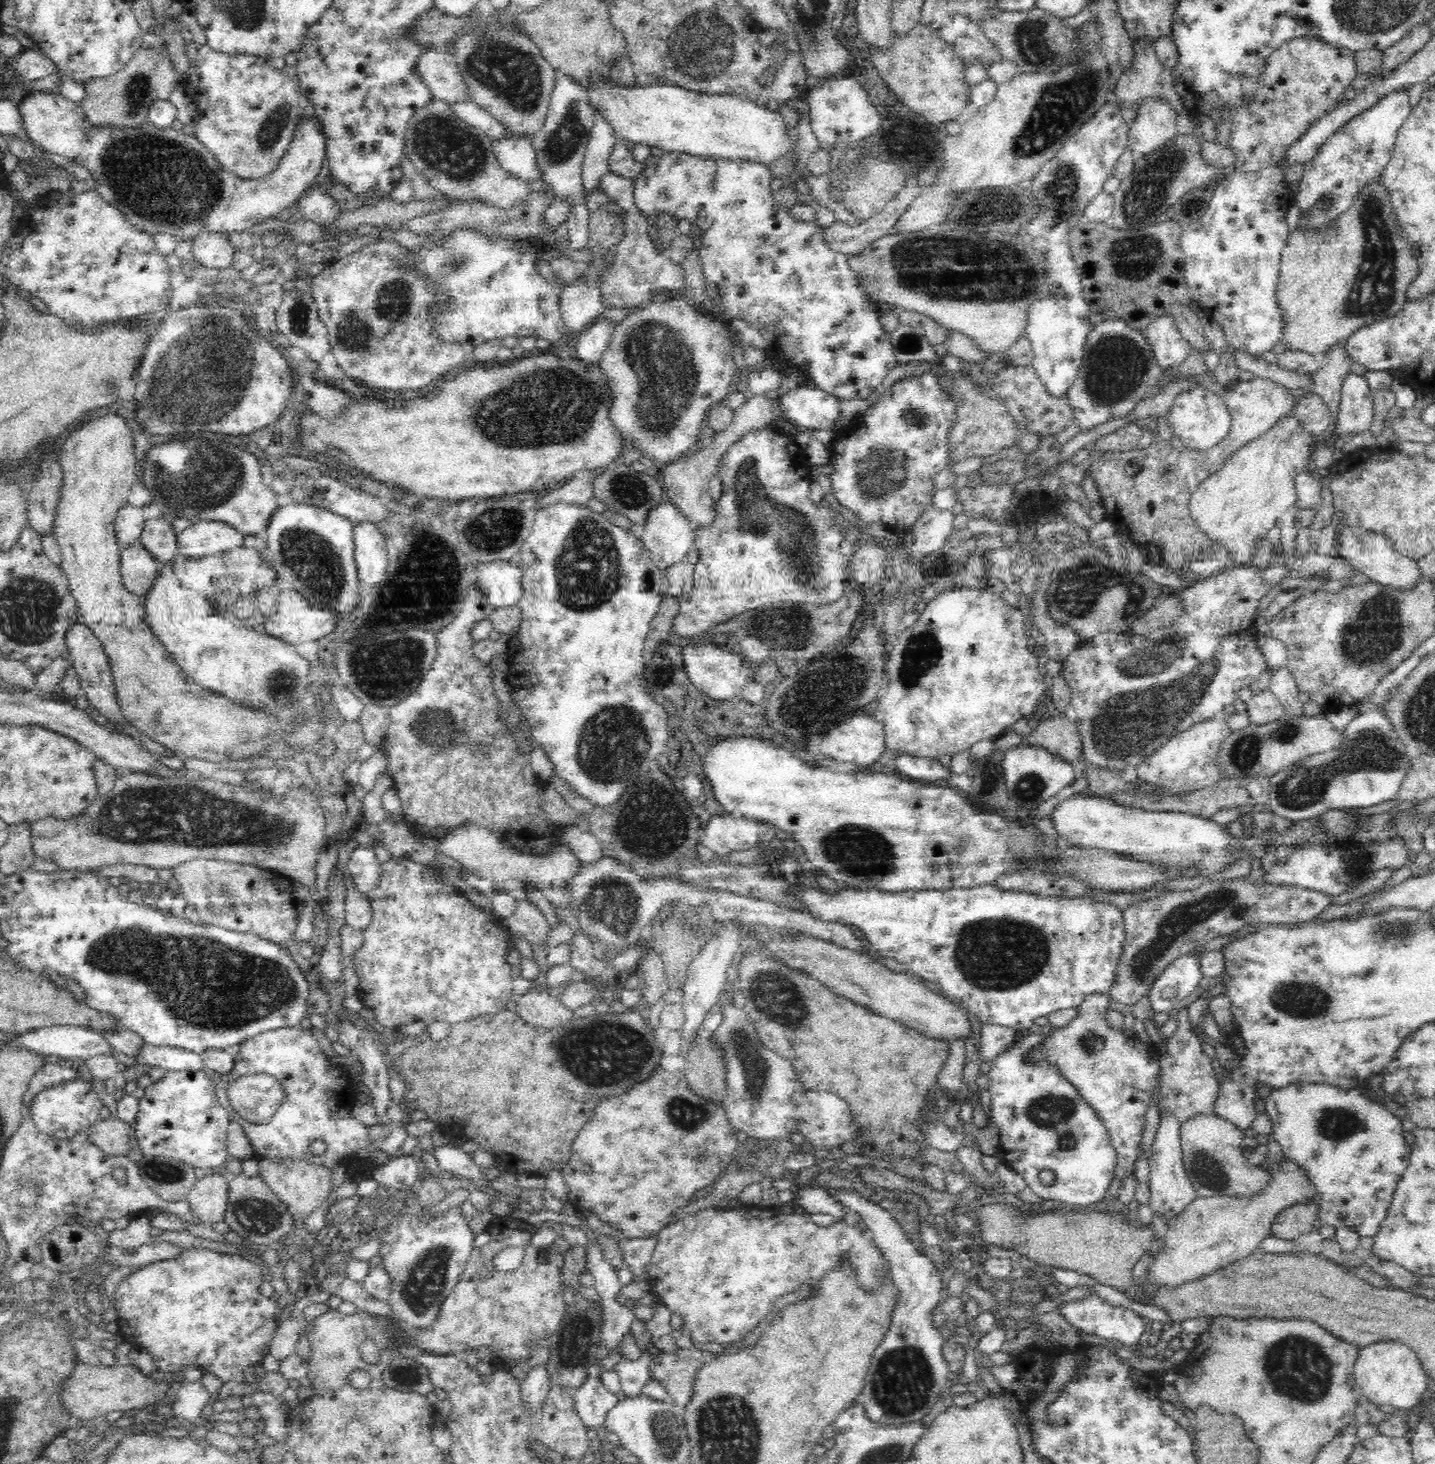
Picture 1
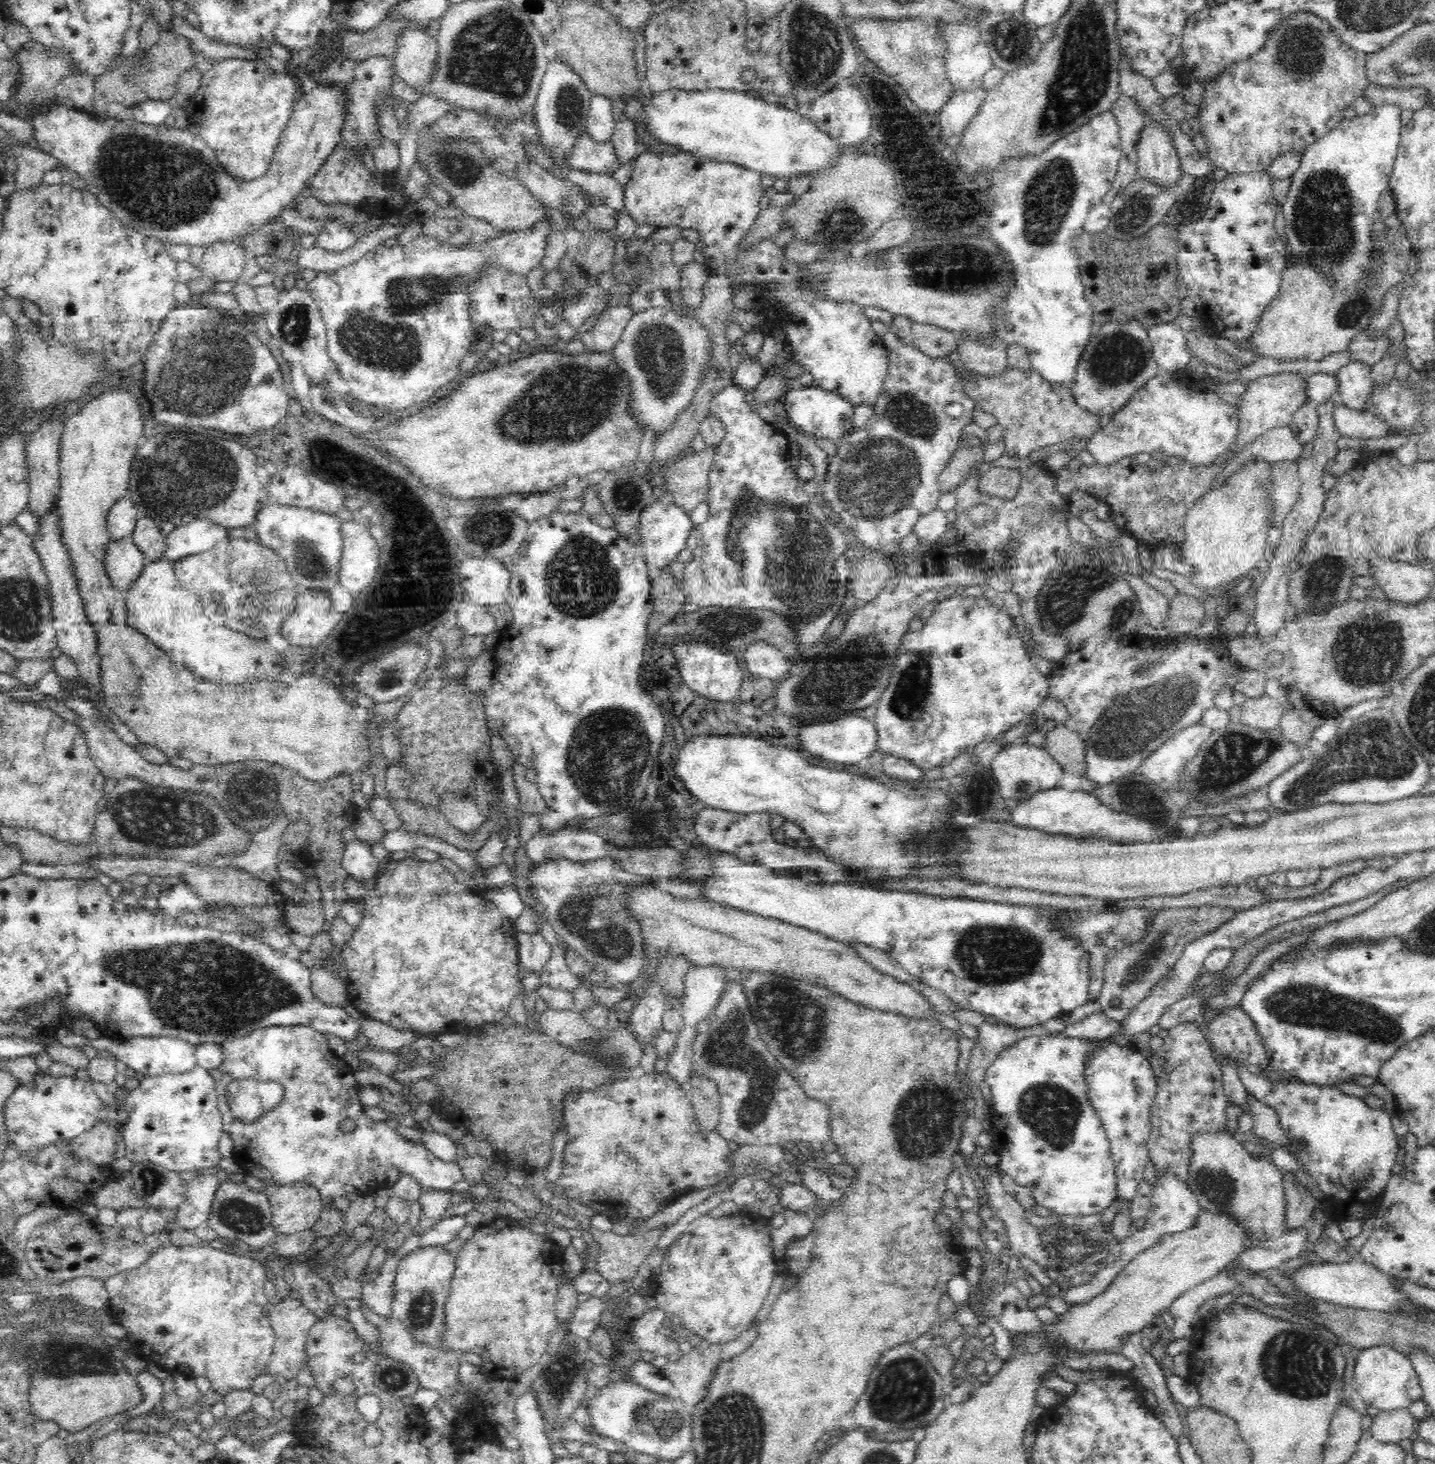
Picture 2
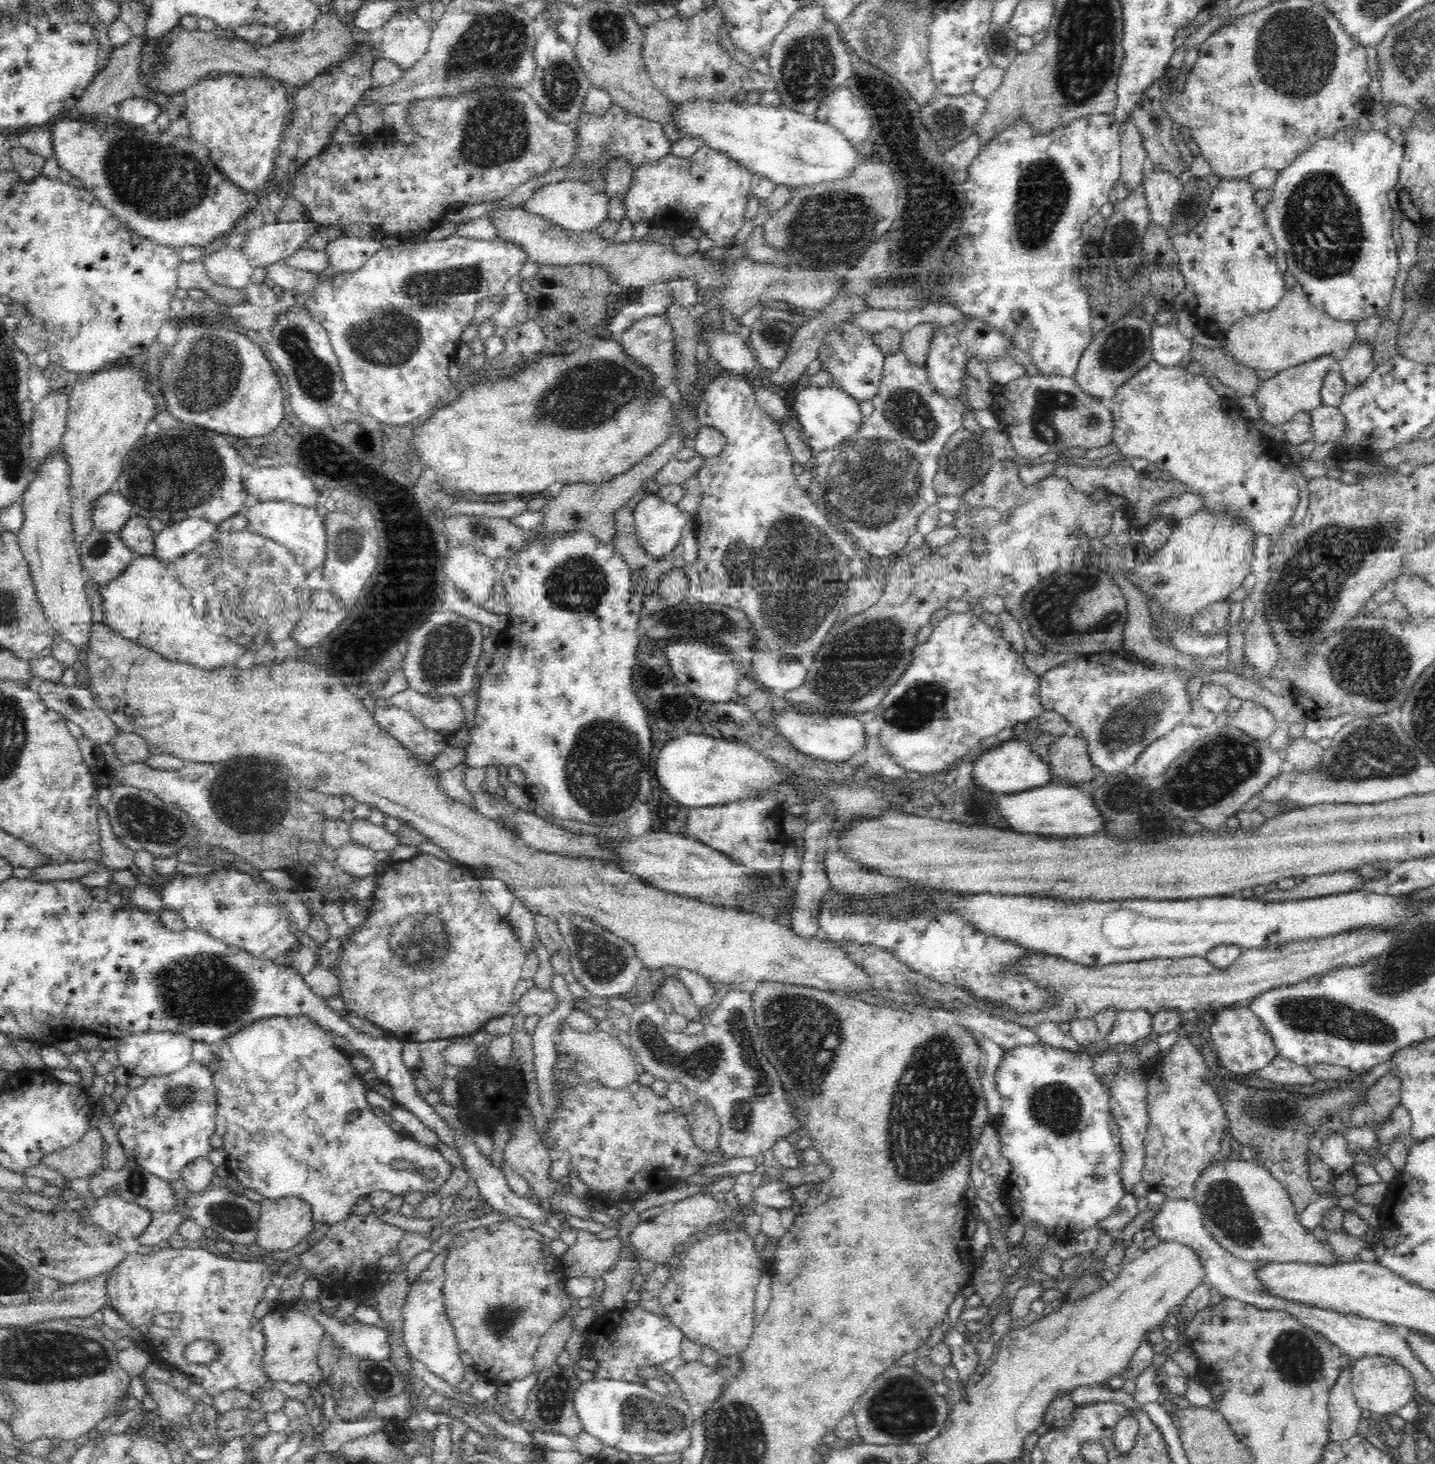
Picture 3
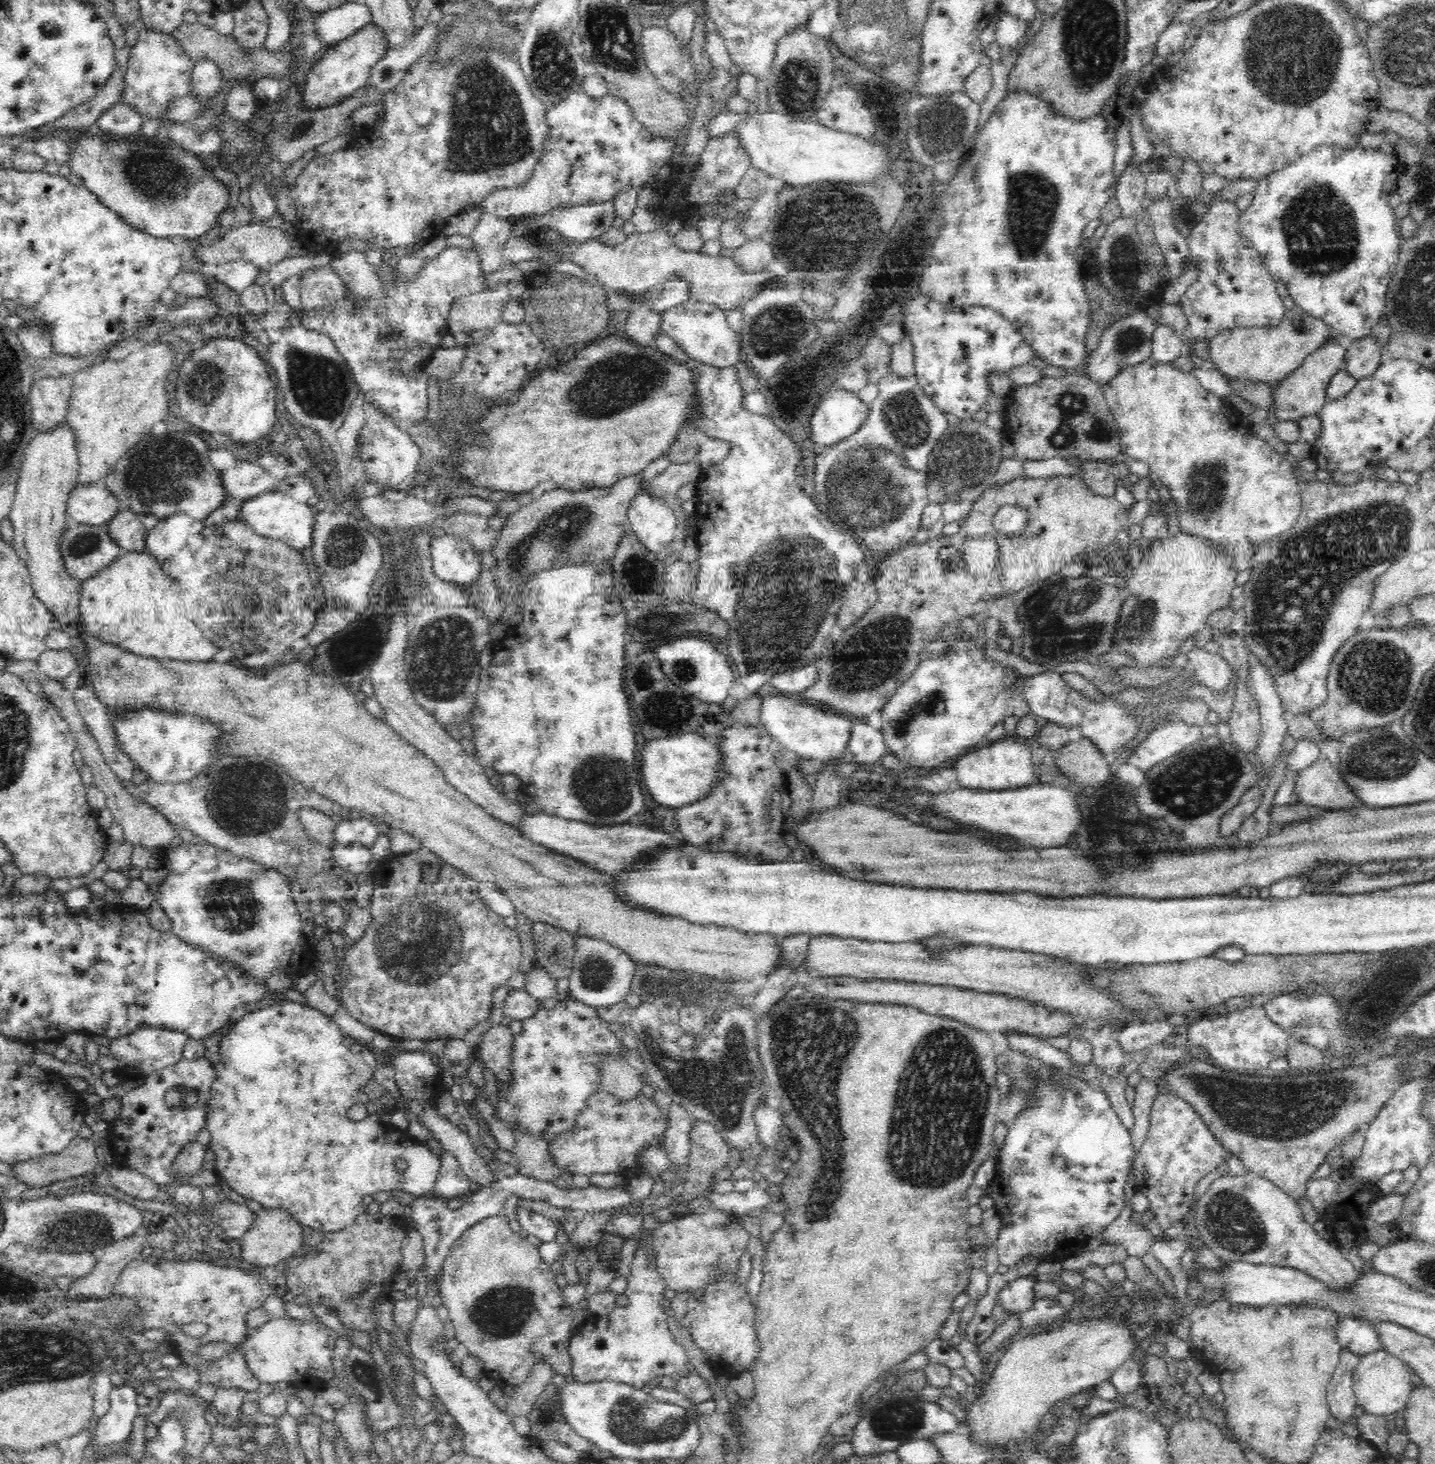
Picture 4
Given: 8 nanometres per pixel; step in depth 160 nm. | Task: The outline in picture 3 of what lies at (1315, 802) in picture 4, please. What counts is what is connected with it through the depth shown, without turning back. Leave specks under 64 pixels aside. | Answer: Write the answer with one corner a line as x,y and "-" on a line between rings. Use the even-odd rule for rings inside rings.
1304,734
1298,738
1289,738
1286,748
1285,762
1288,768
1292,767
1304,772
1320,764
1322,747
1317,741
1308,739

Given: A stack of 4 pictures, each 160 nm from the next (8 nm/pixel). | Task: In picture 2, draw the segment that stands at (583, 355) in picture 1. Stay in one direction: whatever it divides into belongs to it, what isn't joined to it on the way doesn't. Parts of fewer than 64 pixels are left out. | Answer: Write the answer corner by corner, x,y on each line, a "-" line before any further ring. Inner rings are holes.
629,306
606,307
599,313
594,328
578,336
584,344
584,352
610,353
634,311

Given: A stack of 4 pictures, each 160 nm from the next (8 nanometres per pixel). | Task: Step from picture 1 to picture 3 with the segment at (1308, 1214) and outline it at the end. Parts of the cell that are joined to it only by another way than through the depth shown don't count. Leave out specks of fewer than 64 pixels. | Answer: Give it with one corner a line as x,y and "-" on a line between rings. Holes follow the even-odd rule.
1359,1080
1350,1084
1344,1083
1320,1094
1314,1093
1313,1096
1292,1093
1287,1088
1266,1089
1259,1083
1260,1090
1244,1086
1236,1088
1234,1084
1228,1084
1230,1092
1226,1094
1226,1098
1220,1096
1220,1101
1226,1107
1227,1130
1232,1134
1232,1138
1238,1140
1242,1147
1250,1146
1258,1150
1256,1159
1264,1163
1272,1175
1283,1184
1299,1215
1313,1201
1315,1192
1305,1157
1306,1148
1312,1145
1311,1134
1322,1121
1325,1122
1326,1114
1333,1115
1344,1103
1358,1102
1360,1087
1364,1088
1358,1083

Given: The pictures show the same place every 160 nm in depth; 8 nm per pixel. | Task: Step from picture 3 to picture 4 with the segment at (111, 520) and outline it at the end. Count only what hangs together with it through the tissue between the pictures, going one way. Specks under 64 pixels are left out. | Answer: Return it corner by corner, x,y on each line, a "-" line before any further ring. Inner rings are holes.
78,483
68,500
70,518
86,526
108,525
121,509
116,495
103,485
81,486

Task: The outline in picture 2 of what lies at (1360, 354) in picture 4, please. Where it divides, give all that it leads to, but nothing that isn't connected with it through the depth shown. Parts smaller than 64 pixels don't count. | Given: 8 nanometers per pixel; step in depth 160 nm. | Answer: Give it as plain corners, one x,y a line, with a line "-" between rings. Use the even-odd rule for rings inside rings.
1350,362
1335,376
1337,377
1337,393
1341,404
1351,410
1367,412
1371,408
1370,400
1375,385
1370,367

